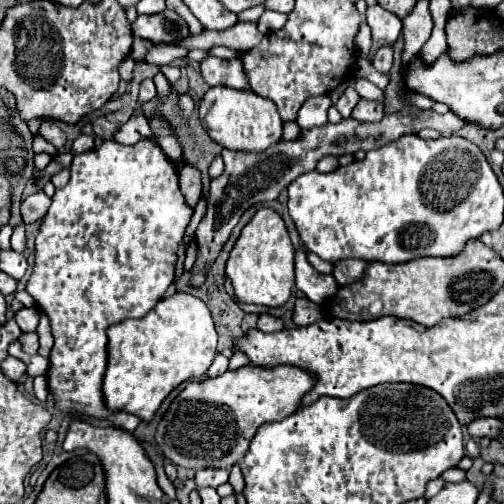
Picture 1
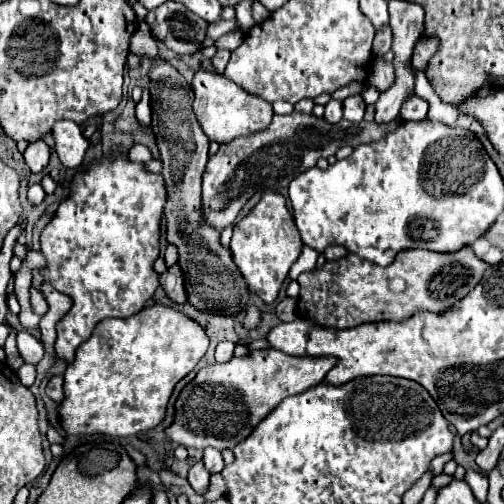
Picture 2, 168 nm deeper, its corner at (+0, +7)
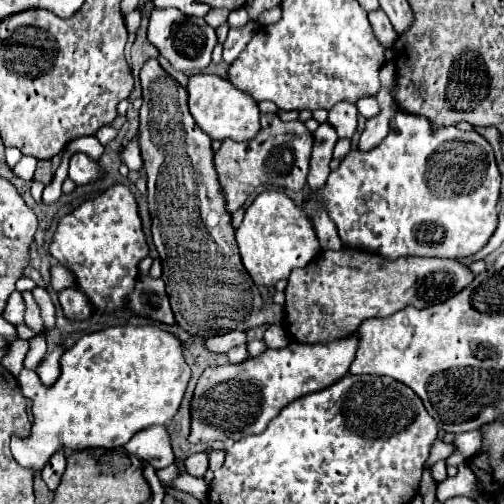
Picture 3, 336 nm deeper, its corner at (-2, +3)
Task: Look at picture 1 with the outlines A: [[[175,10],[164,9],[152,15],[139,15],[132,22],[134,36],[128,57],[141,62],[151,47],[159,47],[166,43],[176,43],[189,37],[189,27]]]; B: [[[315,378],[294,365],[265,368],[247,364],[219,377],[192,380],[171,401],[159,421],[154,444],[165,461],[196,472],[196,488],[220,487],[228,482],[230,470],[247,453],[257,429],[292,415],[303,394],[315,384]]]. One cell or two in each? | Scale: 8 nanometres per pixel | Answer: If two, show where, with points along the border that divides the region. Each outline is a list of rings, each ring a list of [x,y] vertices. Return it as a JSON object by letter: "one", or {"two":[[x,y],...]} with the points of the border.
{"A":{"two":[[134,36],[138,35],[161,44]]},"B":{"two":[[229,470],[227,468],[214,469],[206,467],[195,471]]}}

